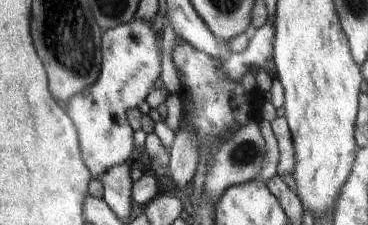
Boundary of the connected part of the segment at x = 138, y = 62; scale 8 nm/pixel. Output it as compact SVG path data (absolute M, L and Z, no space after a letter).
M135 19L128 25L120 26L103 35L103 55L105 58L103 75L88 91L78 93L72 103L66 107L68 115L74 119L80 139L84 159L92 169L94 178L100 177L116 165L124 164L134 151L135 133L130 127L127 111L138 108L146 101L154 89L154 84L161 78L162 57L157 43L158 32L152 29L154 20Z

